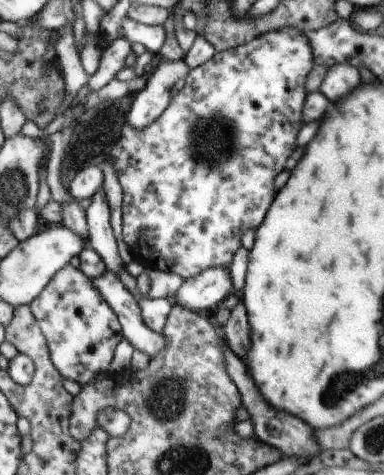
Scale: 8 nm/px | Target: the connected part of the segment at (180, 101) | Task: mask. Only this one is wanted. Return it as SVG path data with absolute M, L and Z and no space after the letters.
M286 27L280 30L271 30L252 39L252 42L237 46L231 50L216 52L211 61L192 69L184 81L184 87L178 91L176 97L172 97L169 107L164 114L144 130L136 130L125 123L120 140L111 152L110 158L116 174L119 175L119 183L123 190L121 204L123 218L123 240L128 246L132 260L144 266L146 271L161 270L178 275L182 280L195 278L201 272L209 268L223 268L230 270L230 263L234 253L240 249L240 237L248 229L257 230L267 217L266 211L275 201L276 189L274 189L274 177L284 171L284 165L288 157L294 153L298 145L297 136L305 125L303 117L305 100L307 99L306 81L313 71L315 55L306 32L295 28Z

